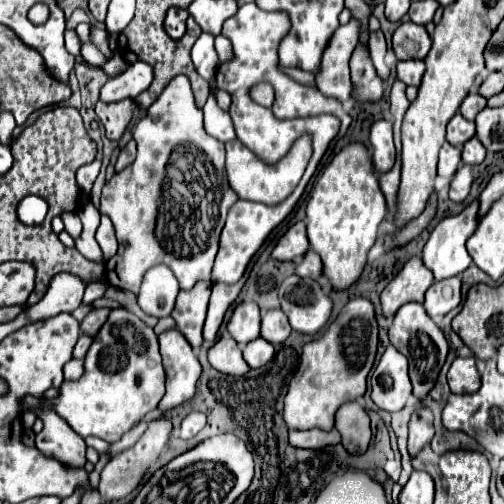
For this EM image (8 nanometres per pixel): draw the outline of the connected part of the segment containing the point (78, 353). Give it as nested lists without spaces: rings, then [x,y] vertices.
[[[80,333],[80,339],[78,339],[76,347],[74,347],[74,357],[80,357],[82,359],[88,353],[90,345],[92,345],[92,337],[86,335],[86,333]]]

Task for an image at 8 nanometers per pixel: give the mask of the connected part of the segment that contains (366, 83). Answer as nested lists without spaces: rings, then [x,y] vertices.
[[[360,45],[354,49],[350,59],[350,71],[352,71],[352,99],[356,101],[378,101],[384,91],[384,81],[378,77],[368,45]]]

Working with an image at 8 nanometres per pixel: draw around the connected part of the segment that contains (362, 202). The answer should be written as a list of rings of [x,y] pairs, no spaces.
[[[348,143],[314,181],[306,207],[310,247],[322,257],[324,275],[334,289],[346,289],[360,277],[366,255],[376,243],[378,227],[384,217],[386,199],[380,191],[378,177],[374,175],[372,157],[366,145]]]

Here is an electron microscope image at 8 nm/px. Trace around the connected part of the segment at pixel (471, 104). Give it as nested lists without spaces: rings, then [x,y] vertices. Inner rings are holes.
[[[472,91],[472,93],[464,99],[464,103],[462,103],[462,107],[460,107],[460,113],[462,113],[468,121],[474,121],[476,115],[478,115],[484,107],[486,107],[486,99],[480,97],[476,91]]]

